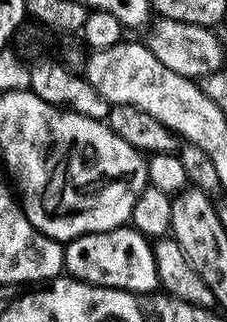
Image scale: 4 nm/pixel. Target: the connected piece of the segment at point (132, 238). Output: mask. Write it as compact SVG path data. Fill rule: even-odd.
M127 225L111 231L88 233L65 244L64 271L71 279L91 283L94 287L111 287L117 291L131 291L137 295L149 295L159 290L156 273L156 257L151 240Z

